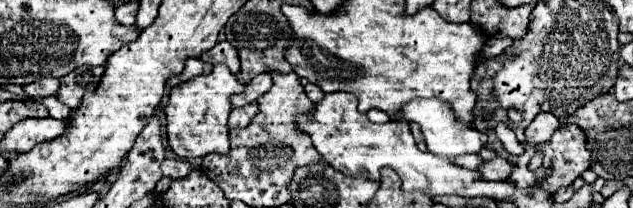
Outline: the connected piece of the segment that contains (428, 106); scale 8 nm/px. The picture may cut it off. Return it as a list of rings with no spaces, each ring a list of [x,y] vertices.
[[[436,98],[408,102],[402,108],[402,112],[404,112],[406,120],[420,124],[420,130],[424,134],[428,152],[432,152],[436,156],[456,158],[456,156],[462,156],[462,154],[478,154],[486,146],[486,142],[488,142],[488,136],[484,132],[480,132],[476,128],[468,128],[468,126],[458,124],[456,118],[454,118],[454,112],[450,110],[450,106],[446,106],[444,102],[438,102]]]

